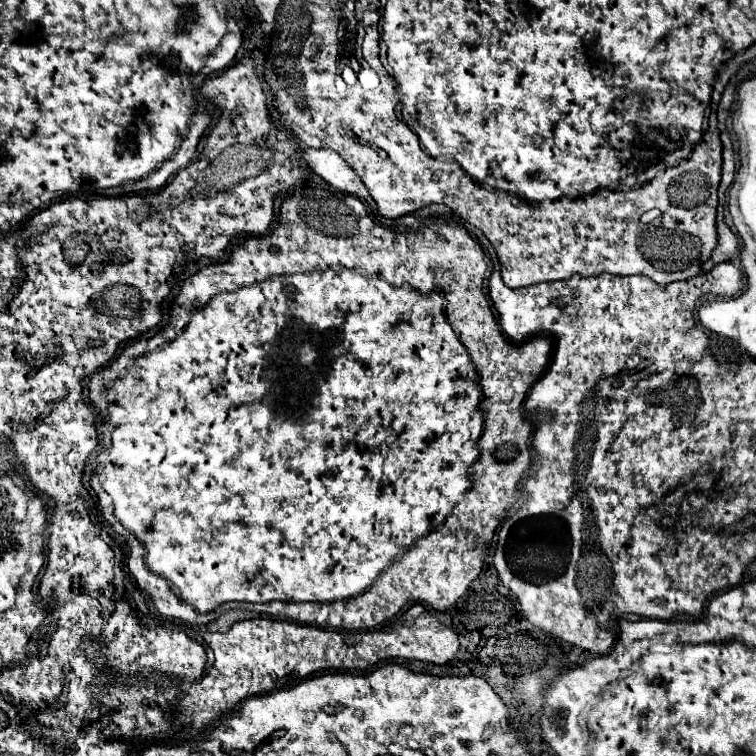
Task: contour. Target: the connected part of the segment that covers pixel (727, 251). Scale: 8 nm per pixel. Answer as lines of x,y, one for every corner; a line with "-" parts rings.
718,219
716,227
718,227
718,245
716,245
714,253
712,253
710,265
732,261
734,255
736,255
736,251
738,251
738,237
730,231
730,227
726,225
726,221

